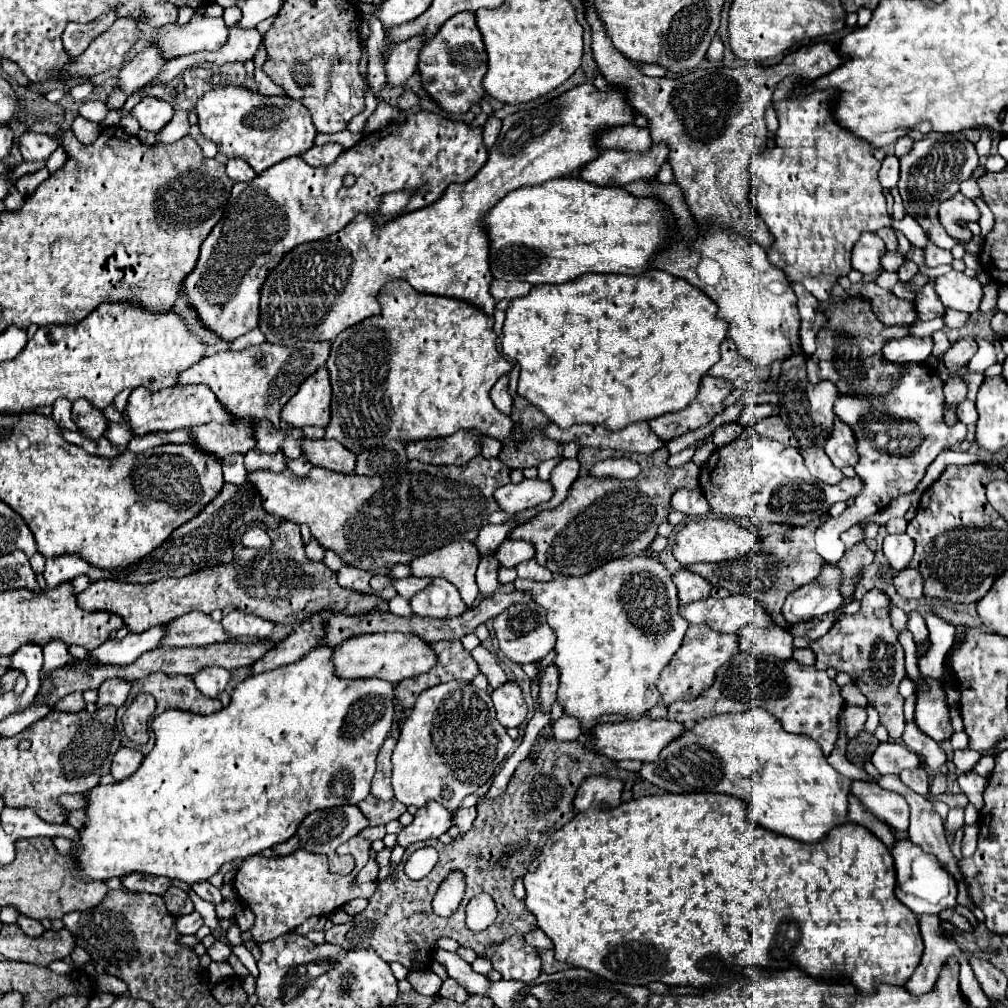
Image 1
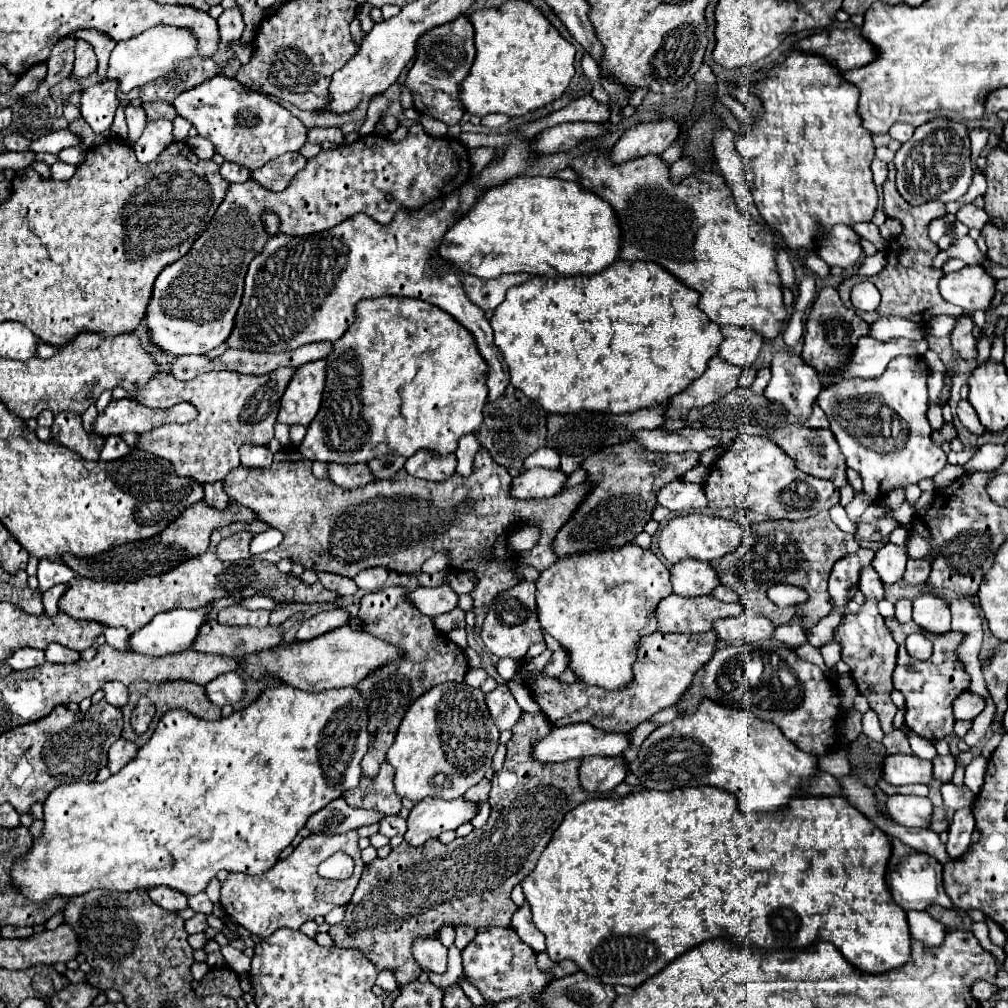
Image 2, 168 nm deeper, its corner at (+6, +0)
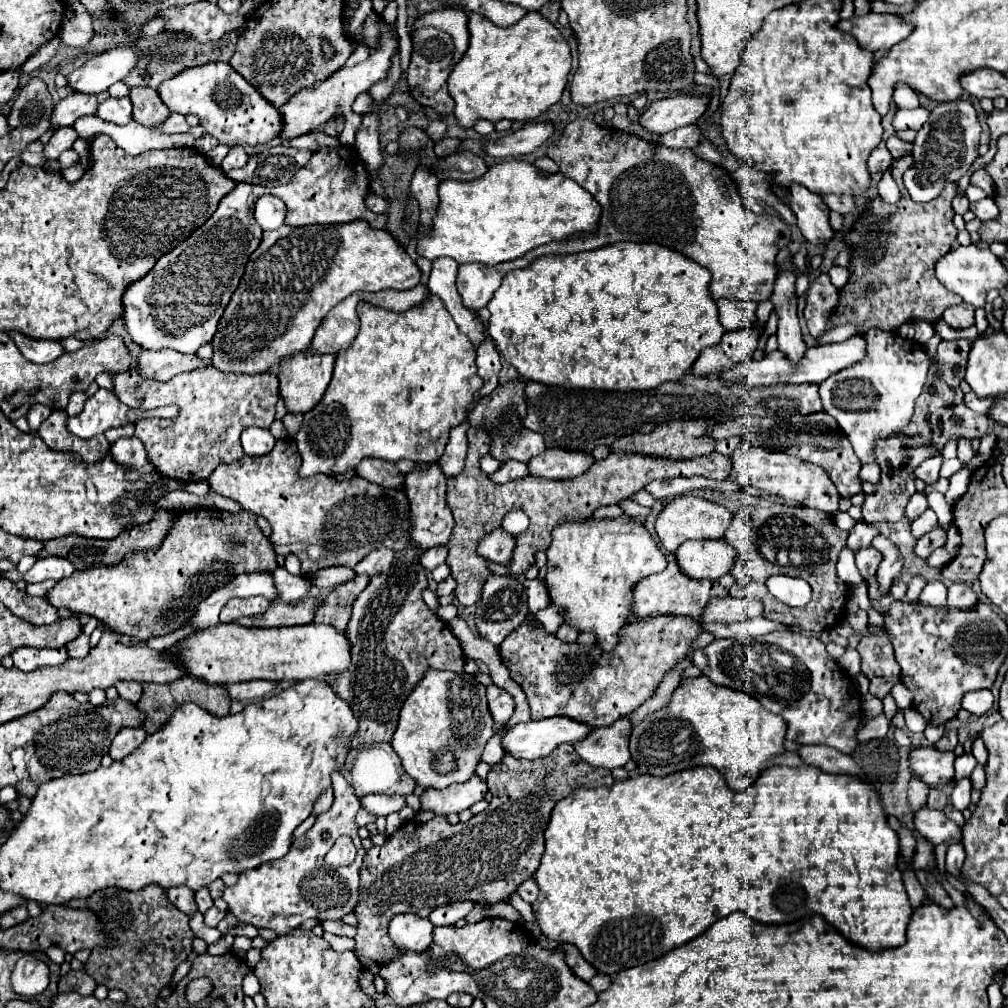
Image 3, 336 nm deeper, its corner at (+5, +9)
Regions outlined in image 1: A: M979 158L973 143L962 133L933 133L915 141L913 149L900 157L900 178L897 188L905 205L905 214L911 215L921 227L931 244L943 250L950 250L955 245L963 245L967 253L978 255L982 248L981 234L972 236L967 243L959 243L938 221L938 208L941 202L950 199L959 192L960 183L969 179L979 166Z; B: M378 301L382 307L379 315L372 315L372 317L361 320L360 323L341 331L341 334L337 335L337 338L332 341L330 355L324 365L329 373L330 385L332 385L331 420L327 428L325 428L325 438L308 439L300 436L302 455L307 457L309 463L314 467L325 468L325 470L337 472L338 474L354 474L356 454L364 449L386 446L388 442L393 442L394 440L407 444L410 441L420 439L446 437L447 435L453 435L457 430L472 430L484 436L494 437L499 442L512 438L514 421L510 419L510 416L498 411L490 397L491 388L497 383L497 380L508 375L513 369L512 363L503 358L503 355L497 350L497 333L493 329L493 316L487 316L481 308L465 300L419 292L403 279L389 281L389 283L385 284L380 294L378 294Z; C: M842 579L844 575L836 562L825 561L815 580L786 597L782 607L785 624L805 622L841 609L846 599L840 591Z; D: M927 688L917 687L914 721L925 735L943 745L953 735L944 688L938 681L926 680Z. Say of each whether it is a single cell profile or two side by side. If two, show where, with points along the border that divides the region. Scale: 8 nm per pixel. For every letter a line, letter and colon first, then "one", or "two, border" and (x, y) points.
A: one
B: two, border (325, 438), (334, 438), (346, 448), (356, 453)
C: one
D: one

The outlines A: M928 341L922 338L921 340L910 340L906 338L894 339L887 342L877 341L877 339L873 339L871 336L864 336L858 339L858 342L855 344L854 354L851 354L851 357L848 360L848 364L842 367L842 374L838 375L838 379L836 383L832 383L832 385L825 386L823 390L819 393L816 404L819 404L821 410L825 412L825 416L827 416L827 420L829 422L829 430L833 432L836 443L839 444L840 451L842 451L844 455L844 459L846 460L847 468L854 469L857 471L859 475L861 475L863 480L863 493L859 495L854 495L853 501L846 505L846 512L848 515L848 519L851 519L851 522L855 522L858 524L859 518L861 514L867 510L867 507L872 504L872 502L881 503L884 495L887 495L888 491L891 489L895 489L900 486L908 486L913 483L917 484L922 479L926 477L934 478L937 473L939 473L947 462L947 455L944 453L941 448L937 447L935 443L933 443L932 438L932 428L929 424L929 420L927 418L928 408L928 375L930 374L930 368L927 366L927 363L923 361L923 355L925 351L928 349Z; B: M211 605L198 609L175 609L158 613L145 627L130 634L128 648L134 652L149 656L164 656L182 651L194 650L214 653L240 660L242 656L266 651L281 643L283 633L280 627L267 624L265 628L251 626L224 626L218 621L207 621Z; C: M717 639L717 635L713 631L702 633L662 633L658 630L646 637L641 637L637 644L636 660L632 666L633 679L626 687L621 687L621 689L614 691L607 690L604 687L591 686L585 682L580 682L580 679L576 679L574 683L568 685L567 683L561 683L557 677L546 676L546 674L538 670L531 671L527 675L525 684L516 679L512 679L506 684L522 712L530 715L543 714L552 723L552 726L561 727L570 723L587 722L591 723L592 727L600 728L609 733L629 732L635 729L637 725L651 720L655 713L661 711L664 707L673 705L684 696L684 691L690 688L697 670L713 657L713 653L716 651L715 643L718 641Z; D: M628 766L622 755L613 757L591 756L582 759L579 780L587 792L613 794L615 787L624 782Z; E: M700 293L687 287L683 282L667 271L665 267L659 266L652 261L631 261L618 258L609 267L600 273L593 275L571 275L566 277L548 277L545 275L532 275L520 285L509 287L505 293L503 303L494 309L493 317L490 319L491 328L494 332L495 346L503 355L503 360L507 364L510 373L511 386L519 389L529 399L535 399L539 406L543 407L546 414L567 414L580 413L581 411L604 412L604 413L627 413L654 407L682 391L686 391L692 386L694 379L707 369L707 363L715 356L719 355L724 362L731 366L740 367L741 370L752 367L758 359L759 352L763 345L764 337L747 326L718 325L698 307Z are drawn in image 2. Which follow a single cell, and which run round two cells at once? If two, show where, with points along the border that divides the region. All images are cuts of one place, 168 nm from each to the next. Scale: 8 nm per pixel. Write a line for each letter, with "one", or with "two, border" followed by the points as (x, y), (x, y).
A: two, border (921, 356), (898, 354), (886, 366), (885, 370), (874, 378), (839, 378)
B: two, border (207, 622), (199, 628), (196, 639), (191, 645), (192, 649)
C: two, border (525, 684), (534, 702), (543, 713)
D: one
E: two, border (720, 326), (719, 329), (723, 340), (717, 349), (718, 353)

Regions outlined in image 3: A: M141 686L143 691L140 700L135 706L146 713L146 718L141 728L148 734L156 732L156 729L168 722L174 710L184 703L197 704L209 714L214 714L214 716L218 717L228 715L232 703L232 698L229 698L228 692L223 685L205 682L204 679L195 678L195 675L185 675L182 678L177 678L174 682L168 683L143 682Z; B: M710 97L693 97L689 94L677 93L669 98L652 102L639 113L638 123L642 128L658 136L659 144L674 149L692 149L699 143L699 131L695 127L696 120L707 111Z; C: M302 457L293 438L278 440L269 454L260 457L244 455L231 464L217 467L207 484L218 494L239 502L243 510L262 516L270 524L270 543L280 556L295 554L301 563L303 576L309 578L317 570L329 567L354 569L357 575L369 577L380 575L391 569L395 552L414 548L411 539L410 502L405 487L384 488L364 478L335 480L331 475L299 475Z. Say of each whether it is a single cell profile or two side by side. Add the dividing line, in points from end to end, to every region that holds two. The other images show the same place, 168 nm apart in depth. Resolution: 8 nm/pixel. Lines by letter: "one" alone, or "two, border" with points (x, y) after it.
A: one
B: two, border (694, 125), (689, 124), (678, 127), (662, 133), (658, 137)
C: two, border (394, 552), (387, 548), (373, 549), (354, 568)

